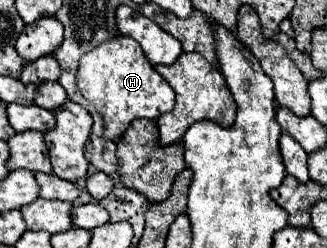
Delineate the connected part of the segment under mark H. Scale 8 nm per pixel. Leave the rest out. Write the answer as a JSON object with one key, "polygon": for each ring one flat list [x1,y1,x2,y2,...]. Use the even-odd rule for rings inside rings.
{"polygon":[[117,36,101,42,79,60,77,86,81,94,93,102,105,120,105,138,119,140,135,118,157,120,161,114,175,106,173,88,155,72,153,64,145,58,141,46,129,36]]}

